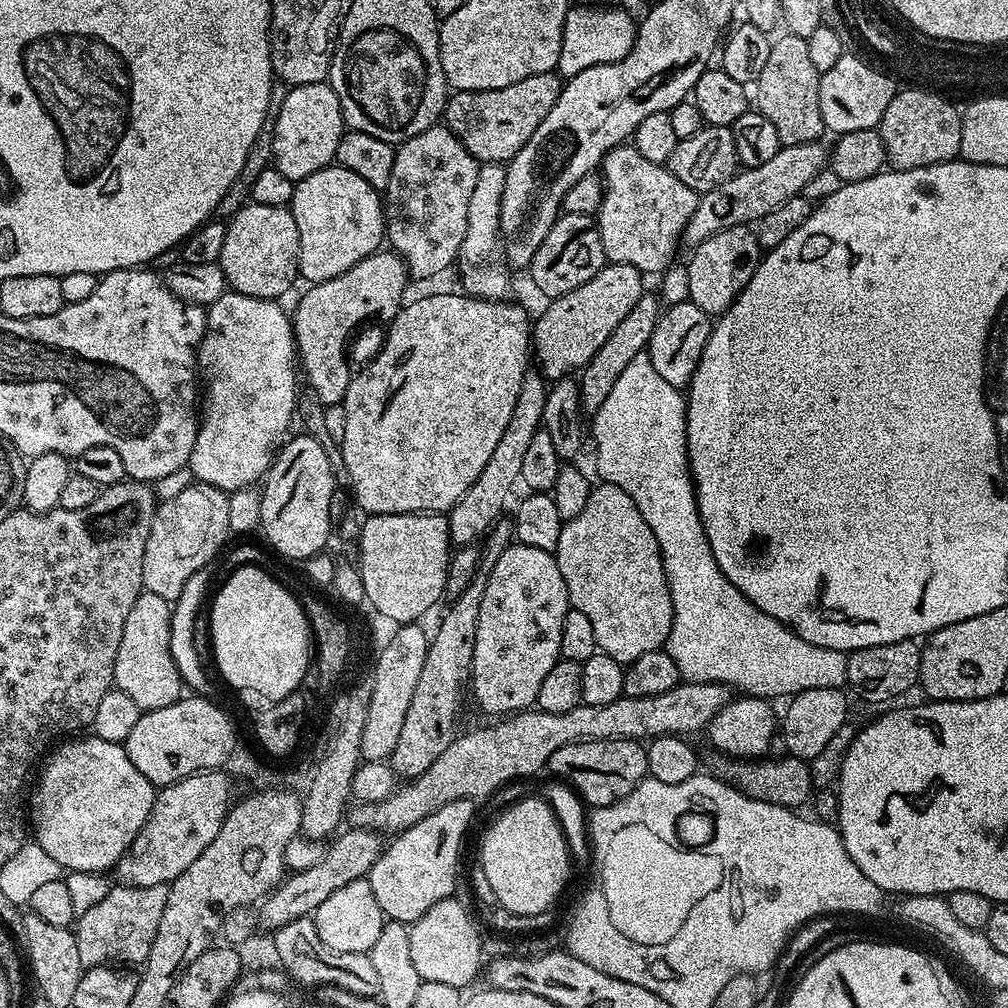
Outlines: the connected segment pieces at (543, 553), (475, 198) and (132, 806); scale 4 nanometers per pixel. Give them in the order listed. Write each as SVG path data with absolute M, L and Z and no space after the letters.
M519 542L509 544L506 550L502 550L502 558L498 558L498 562L494 562L492 567L492 575L490 577L490 612L492 608L492 644L483 645L482 656L484 652L484 660L488 665L485 666L484 672L488 676L492 676L492 684L488 684L484 688L484 701L481 702L480 708L490 715L496 716L492 718L500 718L505 714L515 714L531 709L535 705L538 698L538 686L542 686L546 674L550 674L550 666L554 666L556 661L561 659L560 643L562 642L562 618L566 618L569 610L568 591L566 590L566 582L562 582L562 570L558 570L558 562L553 553L546 550L538 550L538 546L526 546Z
M503 163L480 164L478 182L474 182L474 194L470 197L470 211L466 213L466 238L458 257L460 284L464 287L461 289L477 300L504 300L512 288L513 273L506 267L504 241L500 230L500 195L505 184L506 167Z
M95 734L84 735L64 742L69 744L61 743L56 746L61 748L53 747L52 757L50 752L43 761L44 769L40 772L36 793L32 796L32 808L30 804L30 824L31 827L32 824L36 827L35 843L40 844L42 850L46 850L46 854L50 854L50 858L60 864L61 869L104 874L107 873L107 868L108 871L115 869L124 851L142 830L156 801L157 789L146 777L138 774L138 766L130 762L123 744L106 742Z

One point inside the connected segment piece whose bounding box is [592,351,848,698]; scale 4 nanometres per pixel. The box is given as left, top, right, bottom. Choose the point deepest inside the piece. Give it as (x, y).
(641, 431)

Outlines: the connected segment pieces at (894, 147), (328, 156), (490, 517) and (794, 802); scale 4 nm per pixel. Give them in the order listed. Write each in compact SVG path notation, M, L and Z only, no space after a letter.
M906 86L886 106L878 131L888 155L887 163L893 169L928 168L931 164L944 164L957 159L962 146L962 112L948 100L924 86Z
M327 82L289 87L286 102L282 102L282 110L271 128L274 166L293 182L305 180L310 174L329 167L336 159L338 142L346 131L338 94L334 94L332 85Z
M530 370L522 378L522 386L518 390L518 402L514 402L514 411L510 413L510 422L506 426L506 430L502 430L502 438L498 438L498 446L494 446L494 454L490 454L486 466L482 466L482 474L478 474L478 478L474 478L470 490L466 490L466 494L462 494L462 498L458 498L458 502L447 513L448 529L453 545L473 544L479 541L491 529L492 525L501 519L500 511L503 510L504 503L507 502L508 495L512 492L512 487L520 480L522 461L526 458L526 450L534 439L536 431L542 427L548 390L549 385L539 371Z
M716 754L713 757L711 775L732 785L750 798L758 798L762 802L770 802L793 810L800 810L807 800L809 803L813 799L814 785L809 761L800 760L791 754L779 758L733 758L723 754Z

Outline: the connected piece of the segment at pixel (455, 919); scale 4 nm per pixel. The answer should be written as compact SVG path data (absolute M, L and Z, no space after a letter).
M449 898L430 906L422 918L410 925L410 955L421 981L446 982L446 986L464 990L479 970L481 973L480 936L476 933L474 916L473 920L456 898Z

